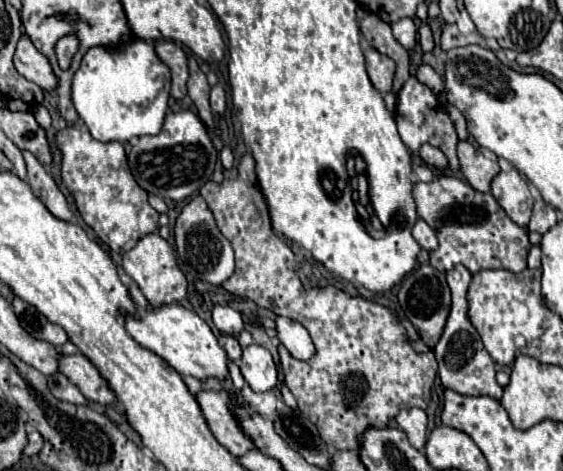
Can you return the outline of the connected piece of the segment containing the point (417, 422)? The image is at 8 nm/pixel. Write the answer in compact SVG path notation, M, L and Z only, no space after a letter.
M404 408L396 416L396 422L398 422L398 428L408 434L410 444L414 448L418 448L418 450L424 450L424 444L426 444L426 424L428 424L426 412L422 408Z

